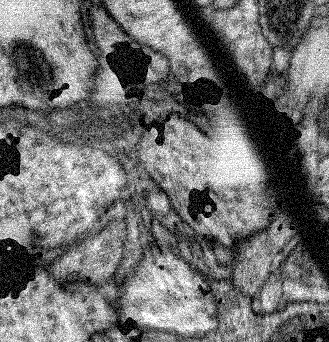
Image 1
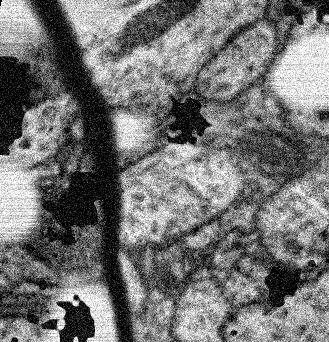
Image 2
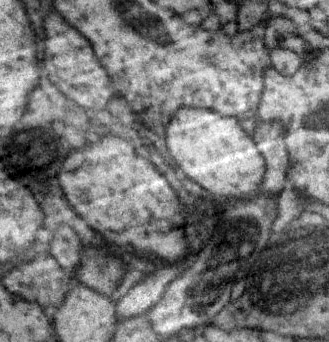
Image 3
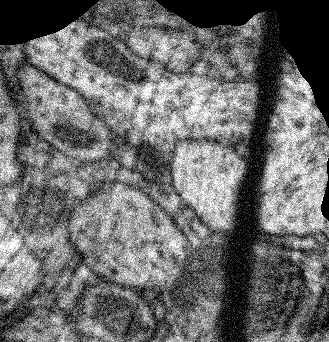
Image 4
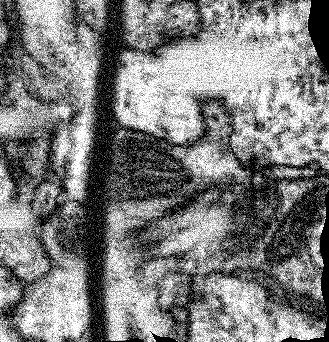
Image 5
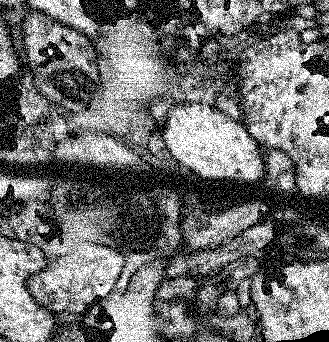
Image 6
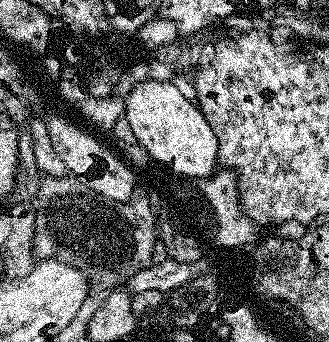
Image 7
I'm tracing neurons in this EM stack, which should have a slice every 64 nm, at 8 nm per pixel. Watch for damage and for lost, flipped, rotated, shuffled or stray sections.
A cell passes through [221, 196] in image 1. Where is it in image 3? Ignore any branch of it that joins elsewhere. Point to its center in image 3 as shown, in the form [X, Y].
[123, 197]

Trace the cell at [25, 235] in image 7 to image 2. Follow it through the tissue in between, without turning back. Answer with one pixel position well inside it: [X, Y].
[247, 282]

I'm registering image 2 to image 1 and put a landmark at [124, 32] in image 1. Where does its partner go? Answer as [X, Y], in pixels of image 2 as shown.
[229, 35]

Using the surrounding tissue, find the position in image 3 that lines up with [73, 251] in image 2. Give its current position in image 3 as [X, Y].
[277, 296]

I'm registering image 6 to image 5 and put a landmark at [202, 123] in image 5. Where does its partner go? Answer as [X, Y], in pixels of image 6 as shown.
[271, 162]

